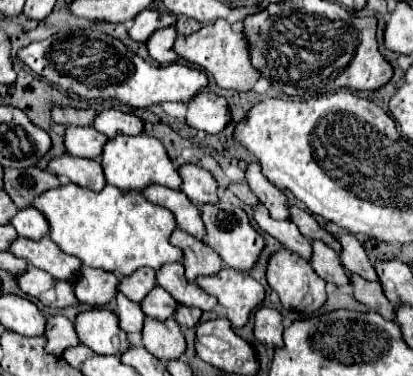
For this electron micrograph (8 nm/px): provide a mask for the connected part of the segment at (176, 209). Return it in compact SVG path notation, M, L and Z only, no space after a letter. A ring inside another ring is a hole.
M152 184L142 194L148 202L168 208L174 214L178 228L182 228L184 232L192 234L198 240L204 240L204 224L200 218L200 210L182 192L164 188L160 184Z

